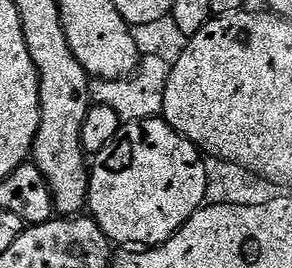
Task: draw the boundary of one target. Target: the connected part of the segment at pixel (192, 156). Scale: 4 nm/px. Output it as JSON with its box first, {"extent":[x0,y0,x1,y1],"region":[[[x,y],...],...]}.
{"extent":[87,118,206,246],"region":[[[163,118],[129,120],[98,155],[91,157],[88,174],[87,211],[108,241],[116,246],[155,246],[164,244],[206,200],[205,157],[196,145],[179,136]]]}

